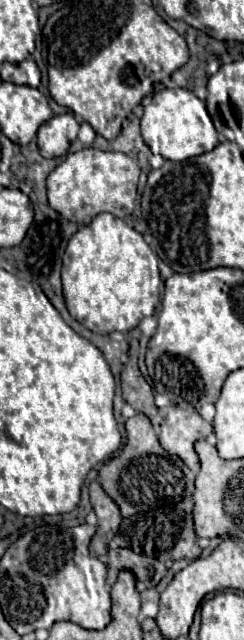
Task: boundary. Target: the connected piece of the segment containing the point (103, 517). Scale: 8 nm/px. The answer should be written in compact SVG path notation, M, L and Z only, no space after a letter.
M90 482L90 504L98 516L98 530L90 542L90 554L100 556L108 552L108 542L118 532L122 516L114 500L102 490L98 482Z

